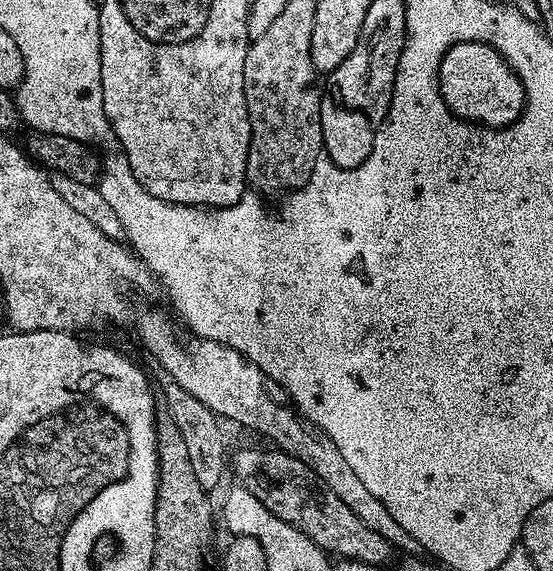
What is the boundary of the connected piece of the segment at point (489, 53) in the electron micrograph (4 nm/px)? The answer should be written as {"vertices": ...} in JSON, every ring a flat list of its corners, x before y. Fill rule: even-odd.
{"vertices":[[464,42,452,46,437,71,440,95,451,113,483,126,505,127,517,119,524,107,524,90,512,67,487,43]]}

